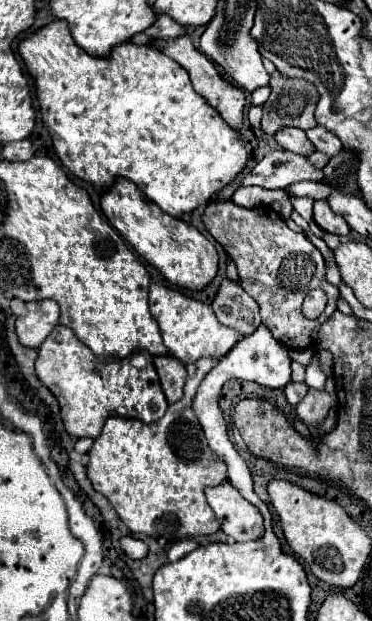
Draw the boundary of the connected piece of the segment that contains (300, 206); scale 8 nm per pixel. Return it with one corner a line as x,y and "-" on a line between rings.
295,198
293,200
293,210
299,212
299,216
307,222
313,222
313,202
311,198

